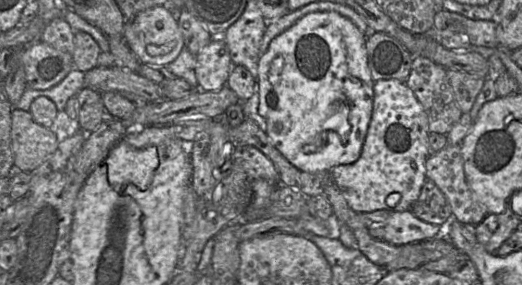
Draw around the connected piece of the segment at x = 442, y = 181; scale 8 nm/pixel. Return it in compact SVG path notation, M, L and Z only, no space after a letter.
M447 144L443 149L428 156L426 178L432 180L446 197L451 217L462 224L477 225L488 215L486 209L474 198L464 173L460 144Z

